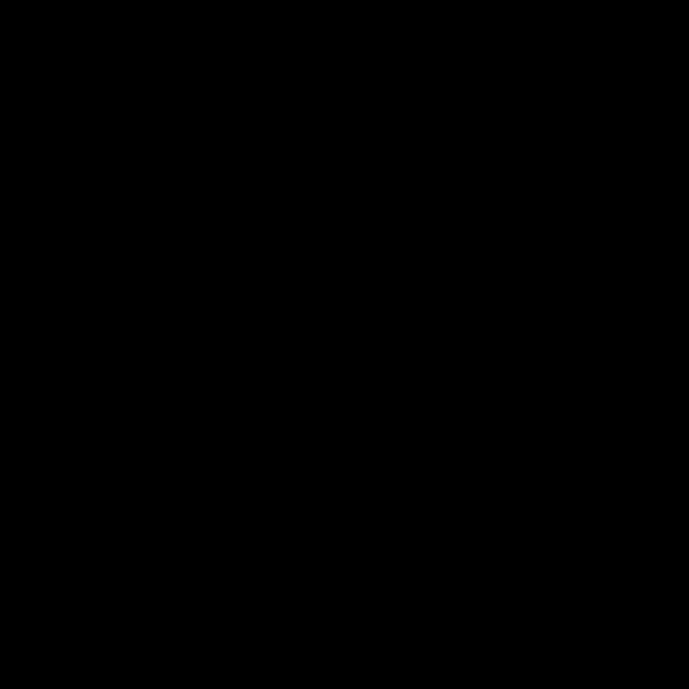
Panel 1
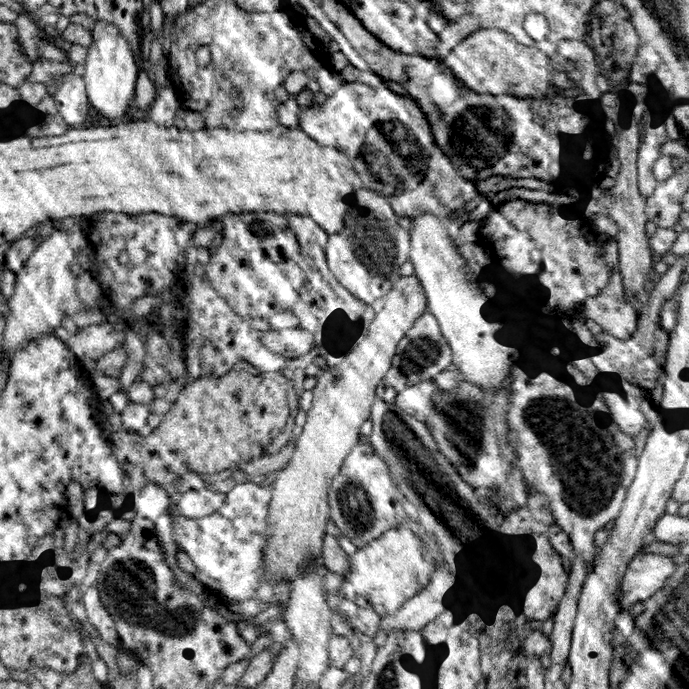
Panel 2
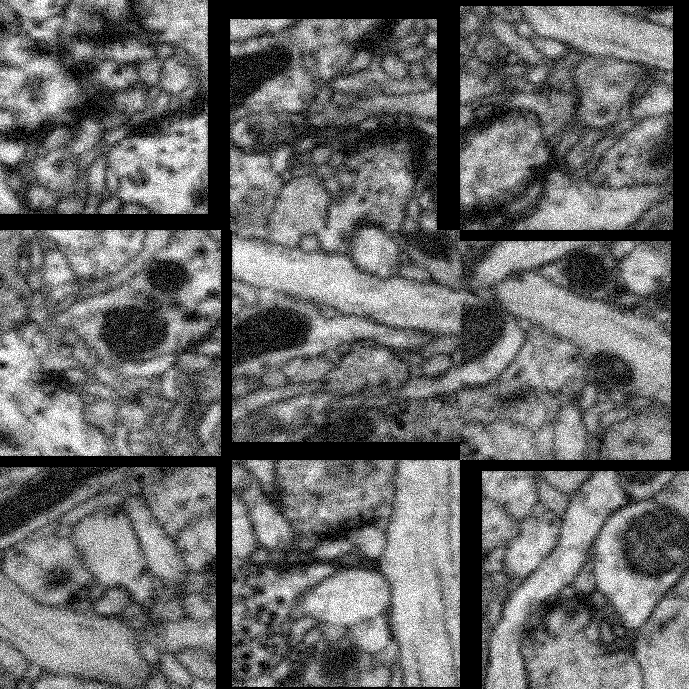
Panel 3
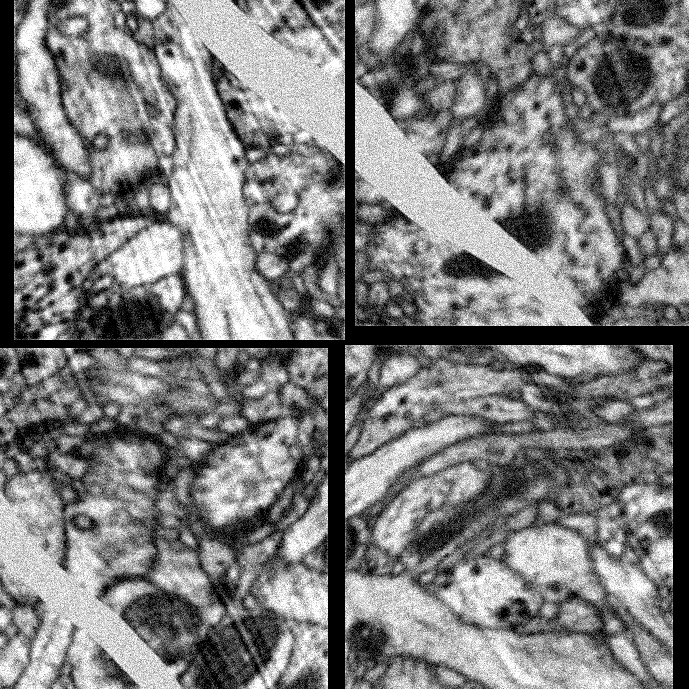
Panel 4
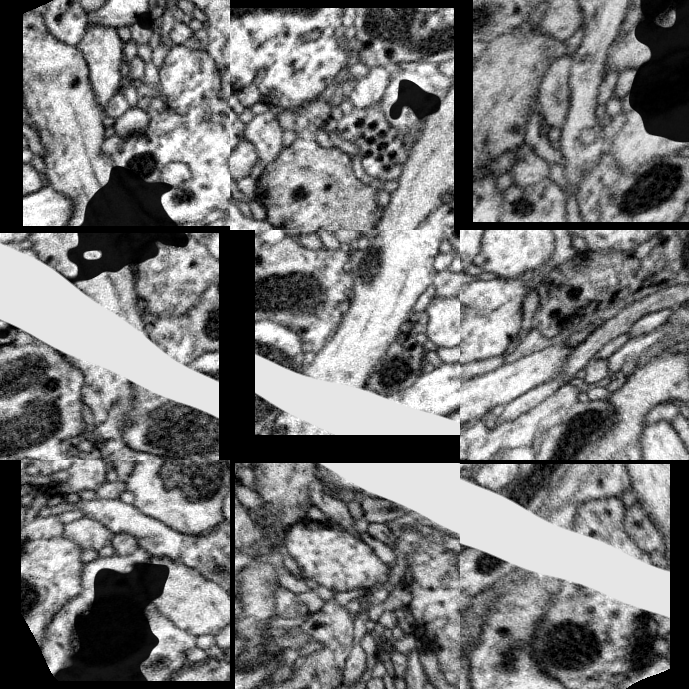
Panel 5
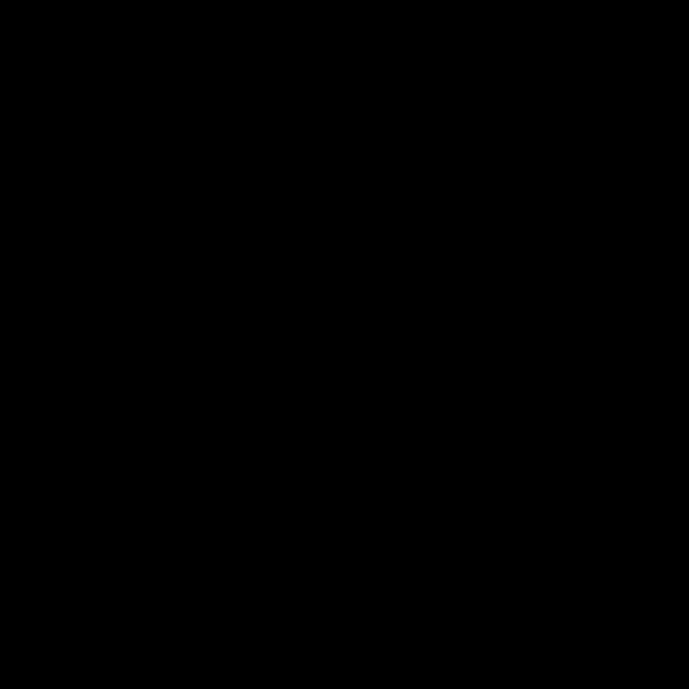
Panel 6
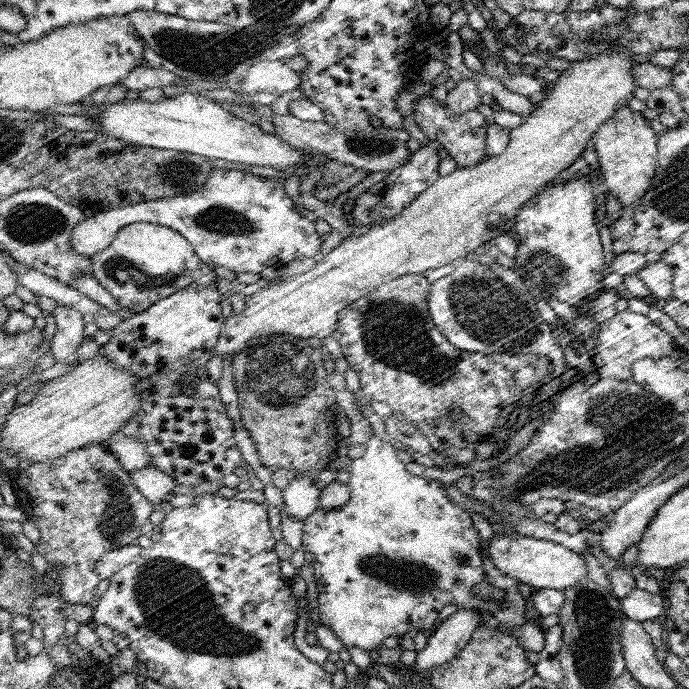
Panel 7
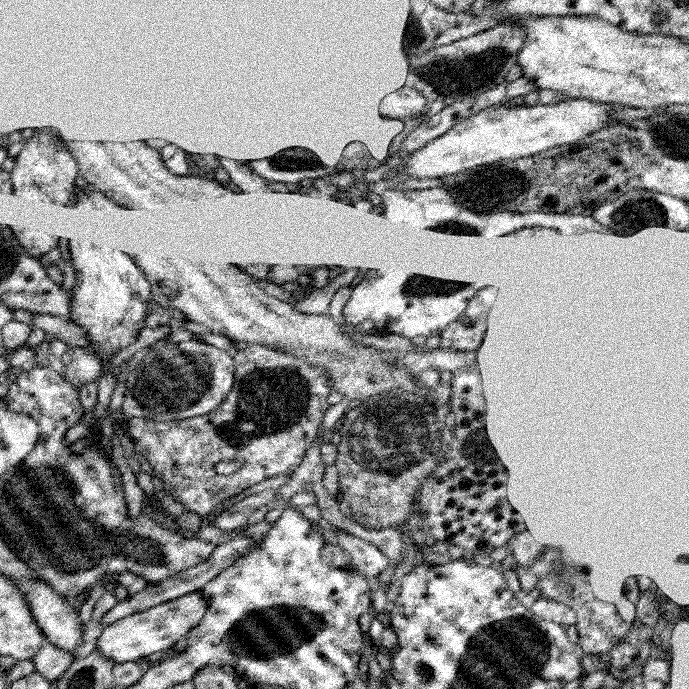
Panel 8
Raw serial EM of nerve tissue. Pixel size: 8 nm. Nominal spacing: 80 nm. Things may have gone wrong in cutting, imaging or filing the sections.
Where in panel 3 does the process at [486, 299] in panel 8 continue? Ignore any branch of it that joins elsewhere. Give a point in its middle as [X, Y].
[106, 539]

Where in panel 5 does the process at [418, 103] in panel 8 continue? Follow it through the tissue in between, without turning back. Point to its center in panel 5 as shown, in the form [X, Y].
[497, 471]

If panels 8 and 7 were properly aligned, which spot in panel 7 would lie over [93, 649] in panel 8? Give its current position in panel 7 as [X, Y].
[580, 569]

